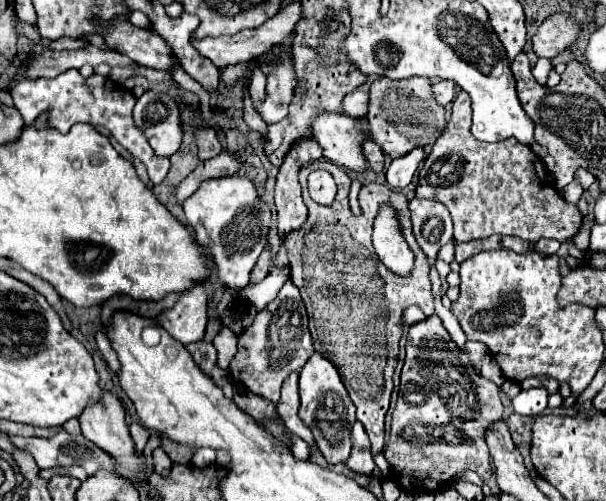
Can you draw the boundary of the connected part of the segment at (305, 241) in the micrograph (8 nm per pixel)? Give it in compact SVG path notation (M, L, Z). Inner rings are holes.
M325 158L315 160L315 162L301 168L299 183L303 186L303 200L305 200L305 206L309 208L309 218L299 230L285 236L285 246L287 246L289 262L291 262L291 282L299 288L303 304L307 308L309 330L311 330L311 336L313 336L315 350L319 354L323 354L325 358L329 358L335 364L335 368L339 370L341 380L343 380L343 384L345 384L355 408L357 408L357 422L363 424L363 428L365 428L365 432L371 440L371 452L379 454L381 448L385 446L385 412L389 408L389 398L391 398L391 392L393 392L391 376L393 376L393 370L395 370L397 358L399 358L399 340L401 340L401 334L403 334L403 312L405 312L407 306L412 304L419 306L426 316L431 316L435 312L431 280L429 280L429 264L427 264L427 258L425 258L423 250L419 248L413 234L409 200L401 192L391 190L387 184L377 184L377 182L366 184L366 187L364 187L364 202L359 202L363 214L353 216L351 210L349 210L348 199L351 179L347 172L343 168L339 168L337 164L333 164ZM317 168L327 170L337 182L337 198L331 206L321 206L321 204L317 204L309 198L307 176ZM383 202L397 208L405 240L407 240L411 250L415 252L415 266L407 276L399 276L399 274L391 272L389 268L385 268L385 264L379 260L379 256L375 254L373 244L371 244L373 220L375 220L375 216L379 212L379 206Z

